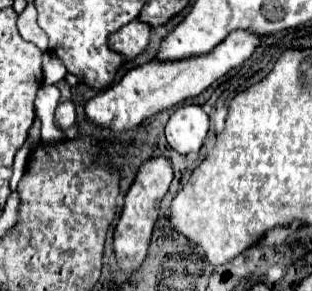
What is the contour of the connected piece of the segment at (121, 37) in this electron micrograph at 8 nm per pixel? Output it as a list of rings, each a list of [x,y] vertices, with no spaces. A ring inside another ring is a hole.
[[[135,19],[133,23],[121,27],[121,31],[113,33],[107,45],[109,49],[125,55],[127,61],[133,61],[137,55],[141,55],[147,49],[149,33],[151,33],[151,27]]]

